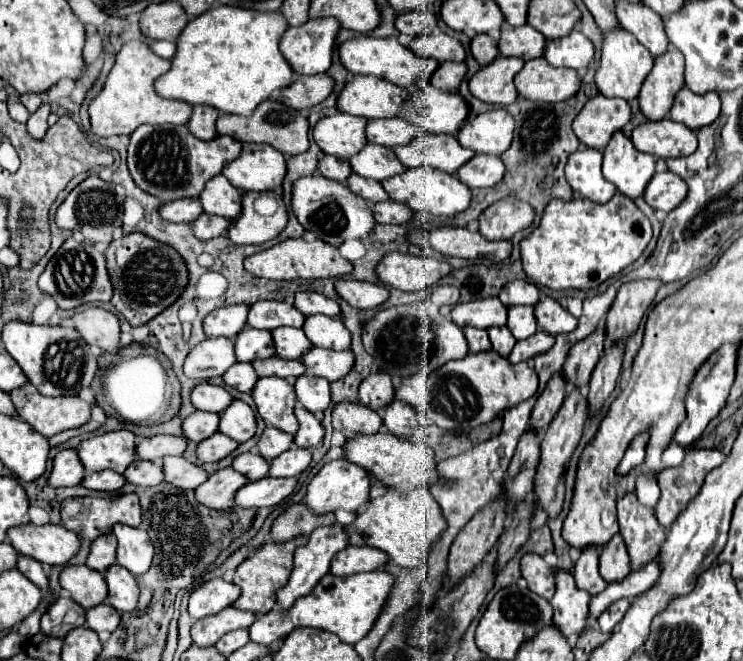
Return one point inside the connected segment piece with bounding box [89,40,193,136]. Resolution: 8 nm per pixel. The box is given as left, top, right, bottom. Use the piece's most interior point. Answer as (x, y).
(127, 100)

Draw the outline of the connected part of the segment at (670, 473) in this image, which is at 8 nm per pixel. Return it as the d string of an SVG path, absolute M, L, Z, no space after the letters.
M691 448L687 454L685 454L685 460L675 466L675 468L665 468L661 470L661 474L657 476L657 482L659 482L659 488L661 488L661 500L659 504L655 506L655 516L657 520L661 522L661 526L671 526L675 522L675 518L687 508L687 504L699 494L701 486L703 486L703 480L705 476L721 466L725 460L725 454L721 450L709 450L709 448Z

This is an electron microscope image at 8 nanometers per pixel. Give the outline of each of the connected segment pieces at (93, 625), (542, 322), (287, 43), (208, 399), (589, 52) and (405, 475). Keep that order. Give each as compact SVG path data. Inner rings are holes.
M99 604L87 610L87 626L95 632L101 632L101 630L113 632L119 626L119 620L121 620L119 612L113 610L113 606L109 604Z
M543 296L535 304L535 318L539 328L549 334L569 332L569 330L575 330L577 326L577 318L551 296Z
M335 18L309 20L301 28L287 28L279 48L297 74L321 74L331 66L337 32L339 22Z
M203 382L203 384L197 384L193 390L191 390L191 404L197 408L197 410L205 410L205 412L221 412L225 410L225 406L229 406L231 402L231 394L221 388L221 386L215 386L215 384L209 384L209 382Z
M577 30L569 32L567 36L549 40L545 46L545 60L551 66L567 66L573 70L585 70L593 60L593 54L593 44Z
M377 432L377 434L355 434L355 438L345 440L343 450L345 450L347 460L361 464L365 470L369 470L381 482L393 488L411 490L419 486L427 490L429 484L437 480L437 472L435 472L437 460L433 456L433 450L427 444L413 444L389 432Z

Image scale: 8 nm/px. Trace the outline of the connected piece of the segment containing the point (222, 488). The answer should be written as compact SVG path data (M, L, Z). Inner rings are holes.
M221 468L221 470L209 474L209 478L199 488L195 488L195 496L201 504L215 508L215 510L233 508L233 494L245 482L247 482L247 478L239 472L235 472L233 468Z

